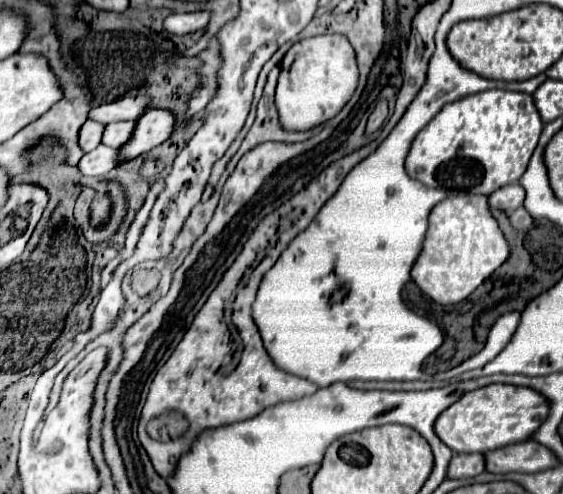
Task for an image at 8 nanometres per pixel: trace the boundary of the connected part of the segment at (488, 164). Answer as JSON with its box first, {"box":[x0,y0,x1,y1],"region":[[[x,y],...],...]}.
{"box":[406,89,542,195],"region":[[[502,89],[480,91],[444,105],[414,139],[406,169],[412,179],[448,195],[490,195],[522,177],[542,129],[532,95]]]}

